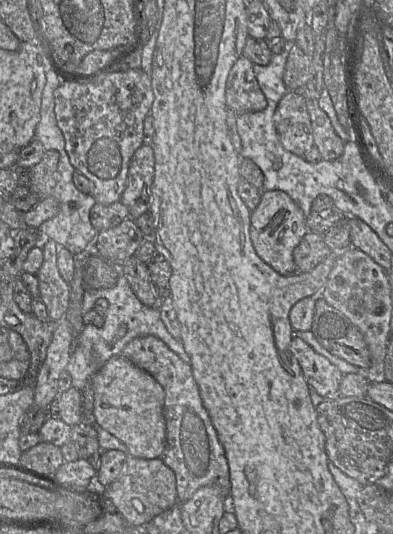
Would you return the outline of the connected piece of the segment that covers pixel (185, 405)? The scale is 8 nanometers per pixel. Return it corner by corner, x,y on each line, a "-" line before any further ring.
154,336
138,337
130,341
122,350
121,355
135,366
150,374
163,388
165,393
163,416
165,420
166,438
165,448
160,459
174,472
176,477
176,490
179,503
190,499
201,487
215,486
226,497
228,507
228,496
230,493
230,476
227,459
223,446
221,445
217,432
205,409
198,385
194,379
190,364
184,362
163,341

